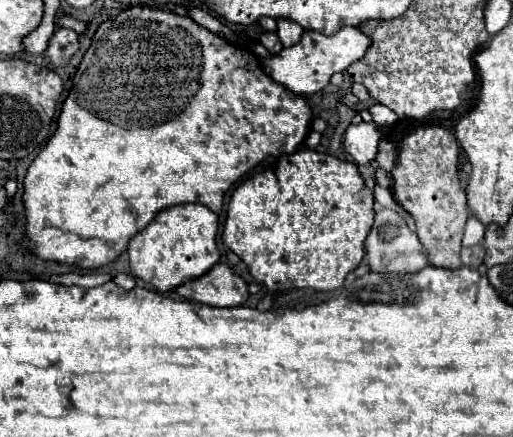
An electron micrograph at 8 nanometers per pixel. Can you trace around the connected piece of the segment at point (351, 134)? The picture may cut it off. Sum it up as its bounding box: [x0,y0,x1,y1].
[344,123,382,165]

